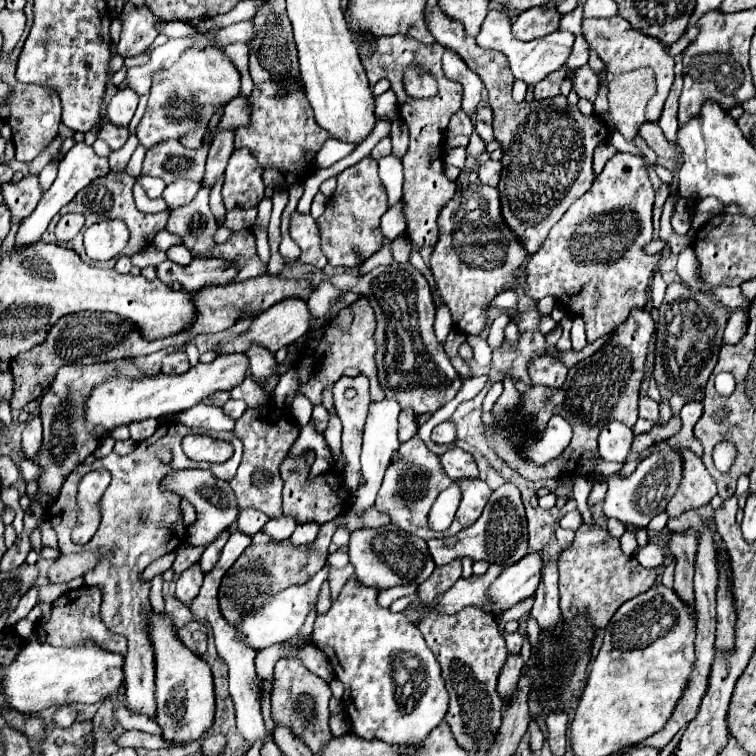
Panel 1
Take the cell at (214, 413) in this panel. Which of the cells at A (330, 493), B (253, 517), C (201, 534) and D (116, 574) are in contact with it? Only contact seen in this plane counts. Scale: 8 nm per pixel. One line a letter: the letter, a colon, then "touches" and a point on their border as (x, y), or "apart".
A: apart
B: apart
C: apart
D: touches (188, 425)

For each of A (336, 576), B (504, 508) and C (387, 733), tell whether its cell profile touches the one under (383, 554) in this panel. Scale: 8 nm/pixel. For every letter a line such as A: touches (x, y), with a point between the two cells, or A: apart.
A: touches (353, 567)
B: touches (431, 554)
C: touches (366, 584)

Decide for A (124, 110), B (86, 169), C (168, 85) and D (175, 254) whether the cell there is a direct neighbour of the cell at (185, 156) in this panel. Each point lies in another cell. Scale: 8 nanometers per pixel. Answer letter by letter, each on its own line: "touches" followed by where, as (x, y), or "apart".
A: apart
B: apart
C: touches (163, 141)
D: apart

